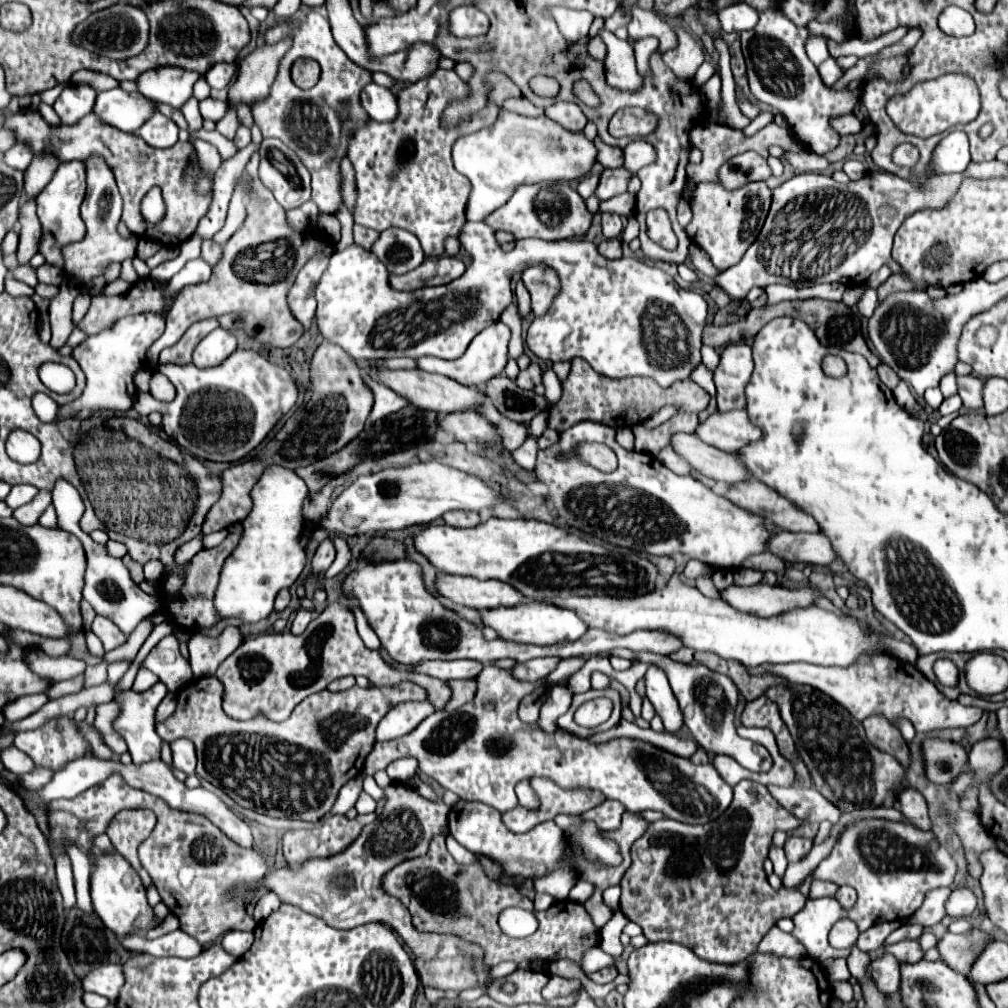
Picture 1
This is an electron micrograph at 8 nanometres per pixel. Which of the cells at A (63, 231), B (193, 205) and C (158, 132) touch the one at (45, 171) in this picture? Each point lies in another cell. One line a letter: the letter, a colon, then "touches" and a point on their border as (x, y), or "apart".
A: touches (49, 181)
B: touches (49, 153)
C: apart

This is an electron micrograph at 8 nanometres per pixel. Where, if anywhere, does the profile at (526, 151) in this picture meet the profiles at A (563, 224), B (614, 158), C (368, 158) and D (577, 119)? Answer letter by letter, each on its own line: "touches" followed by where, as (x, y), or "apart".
A: touches (521, 185)
B: touches (596, 149)
C: touches (459, 171)
D: touches (562, 125)

